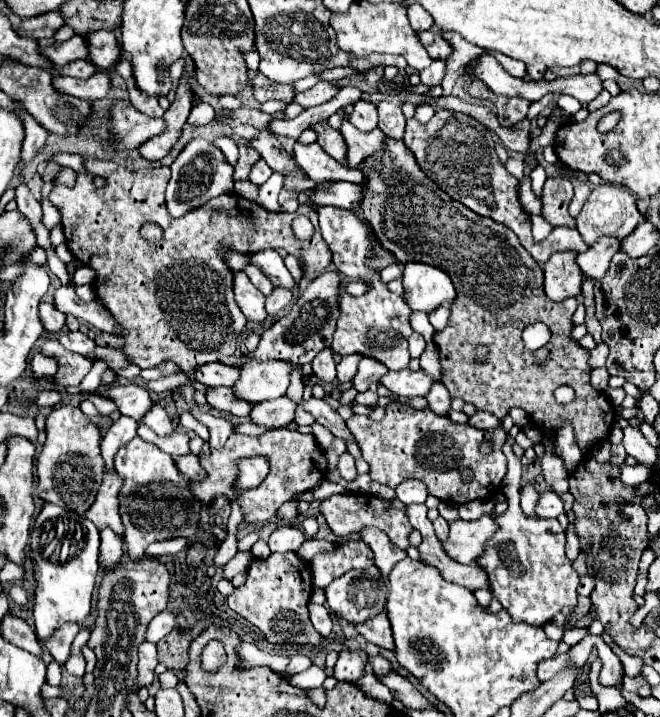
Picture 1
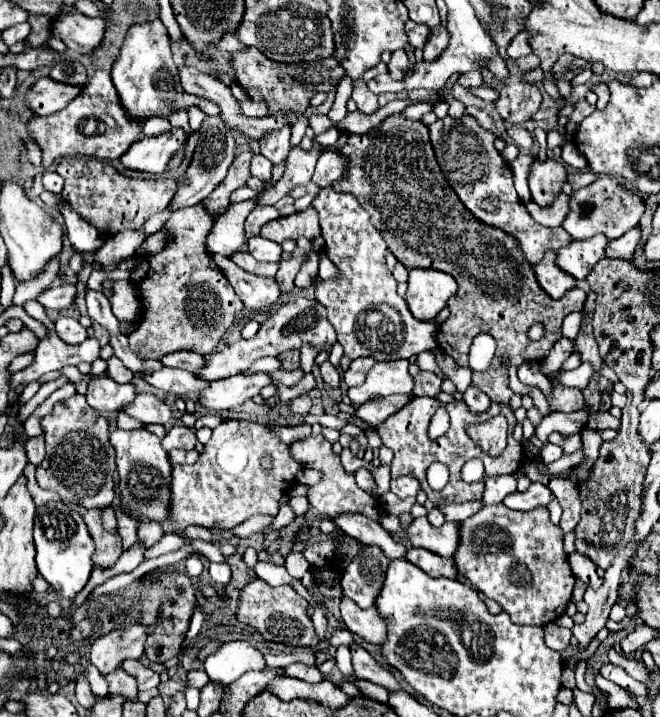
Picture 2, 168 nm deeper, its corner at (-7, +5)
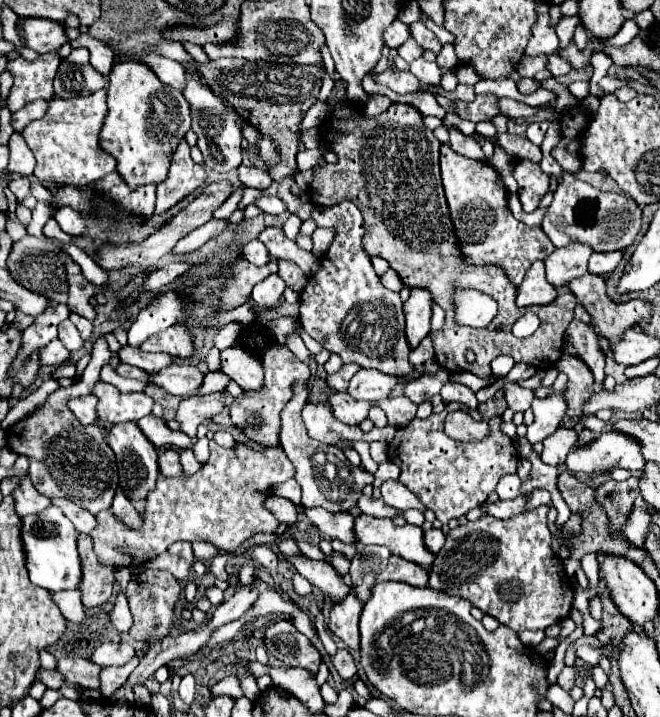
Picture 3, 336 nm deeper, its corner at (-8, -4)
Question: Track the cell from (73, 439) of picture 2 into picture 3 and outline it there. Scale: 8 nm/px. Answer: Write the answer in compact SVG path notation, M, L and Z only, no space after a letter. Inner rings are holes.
M104 337L94 343L92 359L84 369L84 377L78 385L56 389L48 401L30 413L26 419L12 425L8 433L8 447L30 457L30 479L38 493L54 499L66 497L78 507L90 511L92 515L106 511L112 505L116 487L118 487L118 469L114 461L114 451L108 447L100 425L82 425L76 415L68 409L68 401L74 397L84 397L92 393L100 369L110 361L110 349Z

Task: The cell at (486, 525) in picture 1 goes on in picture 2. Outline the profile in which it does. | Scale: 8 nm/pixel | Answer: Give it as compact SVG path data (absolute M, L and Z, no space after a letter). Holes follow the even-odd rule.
M415 518L403 534L391 534L397 542L411 548L427 548L437 556L451 558L459 546L459 524L445 522L441 528L433 528L427 518Z

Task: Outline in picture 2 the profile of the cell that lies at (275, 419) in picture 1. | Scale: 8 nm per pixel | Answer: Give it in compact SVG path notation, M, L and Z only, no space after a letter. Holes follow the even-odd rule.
M303 394L291 402L291 414L307 414L311 410L311 398L309 394Z

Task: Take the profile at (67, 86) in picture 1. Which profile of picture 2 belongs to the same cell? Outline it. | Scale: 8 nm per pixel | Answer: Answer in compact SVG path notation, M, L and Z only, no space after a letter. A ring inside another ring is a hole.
M47 78L37 80L25 94L25 106L39 116L49 116L67 106L71 98L79 94L77 86L65 86L61 82Z

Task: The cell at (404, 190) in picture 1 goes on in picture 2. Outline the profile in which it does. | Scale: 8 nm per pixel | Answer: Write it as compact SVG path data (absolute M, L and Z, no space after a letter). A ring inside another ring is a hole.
M391 114L387 116L377 128L373 128L369 134L363 136L349 136L347 144L339 148L339 152L347 158L347 170L341 180L333 182L335 192L351 192L357 196L361 206L371 214L371 222L381 232L389 252L405 266L405 268L431 268L447 272L457 282L457 292L449 300L451 316L447 322L439 326L437 332L437 344L439 348L449 354L459 366L469 366L467 354L473 338L481 332L489 334L497 342L495 356L487 370L473 372L473 386L483 390L491 402L507 404L513 396L509 388L509 374L507 368L499 362L503 354L511 358L515 366L521 366L523 362L539 362L547 358L553 344L559 340L563 318L571 312L577 312L583 308L587 292L581 288L571 288L567 294L559 300L553 300L547 296L533 274L533 266L525 260L519 244L515 238L505 234L499 228L491 228L481 224L457 198L457 194L451 190L447 180L443 178L443 172L435 160L433 146L429 140L429 128L423 122L415 122L405 118L403 114ZM533 324L541 324L545 330L545 336L541 340L531 340L527 336L529 328Z

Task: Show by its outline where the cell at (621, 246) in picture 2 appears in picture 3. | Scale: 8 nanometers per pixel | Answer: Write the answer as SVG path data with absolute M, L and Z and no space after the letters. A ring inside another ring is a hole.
M622 251L592 253L592 257L588 261L588 271L594 273L594 275L608 275L608 273L612 273L620 265L622 257L624 257Z

